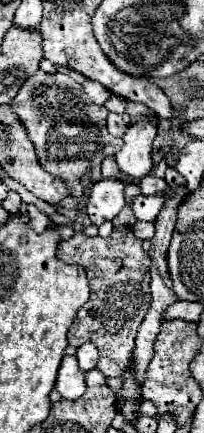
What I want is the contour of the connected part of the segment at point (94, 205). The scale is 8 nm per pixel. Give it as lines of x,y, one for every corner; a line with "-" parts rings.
103,178
93,184
85,212
95,226
113,220
125,206
125,184
119,178

